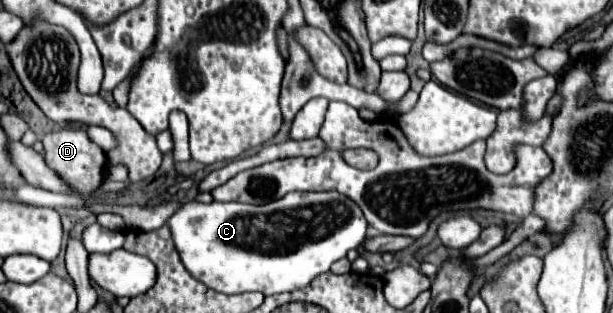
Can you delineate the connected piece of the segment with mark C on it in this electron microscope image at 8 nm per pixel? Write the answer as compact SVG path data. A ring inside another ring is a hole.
M287 193L281 199L269 201L265 205L247 203L185 203L173 217L167 219L171 227L175 247L185 263L187 271L203 281L209 289L221 293L245 293L259 291L263 295L275 295L283 291L295 291L309 285L313 277L329 271L331 263L345 257L349 249L359 249L365 239L365 217L355 201L337 193Z

